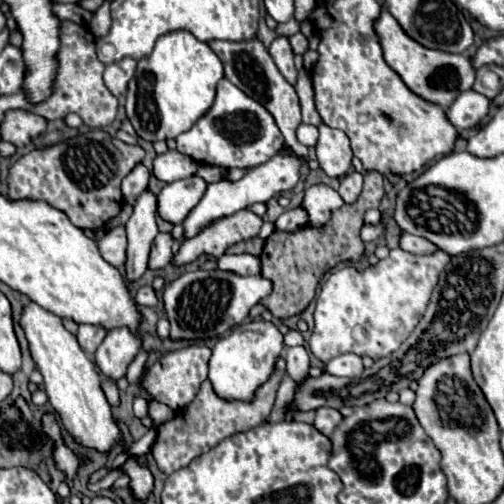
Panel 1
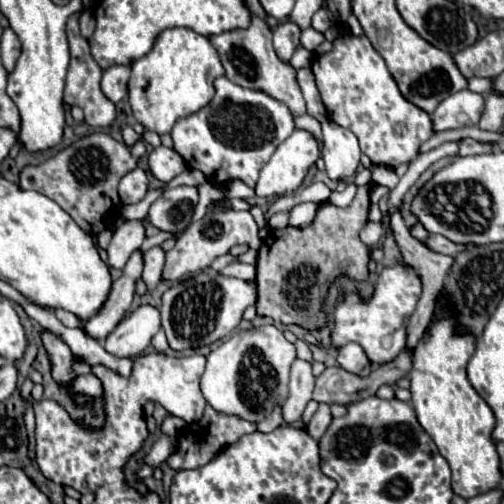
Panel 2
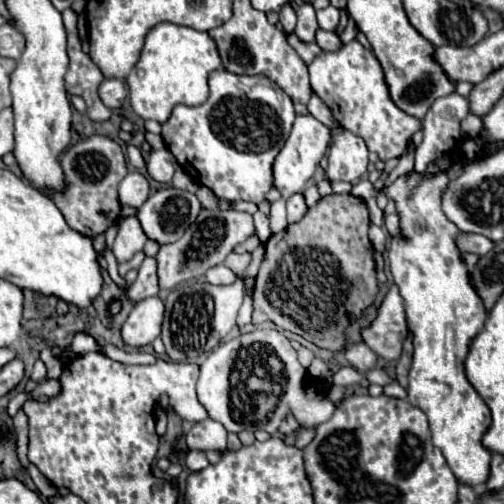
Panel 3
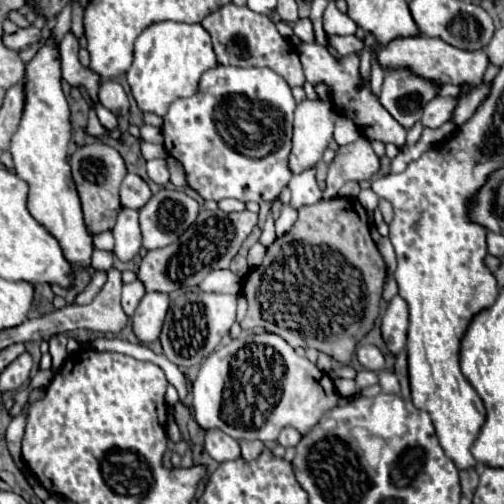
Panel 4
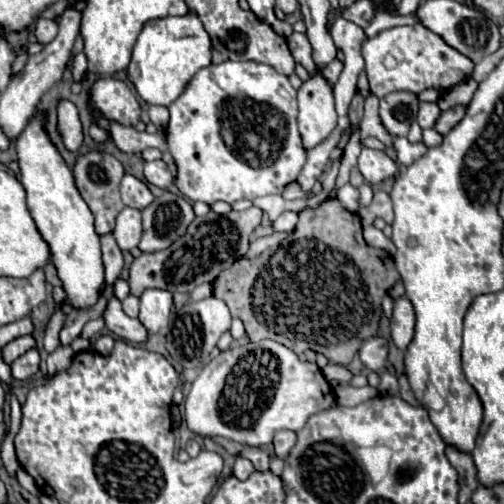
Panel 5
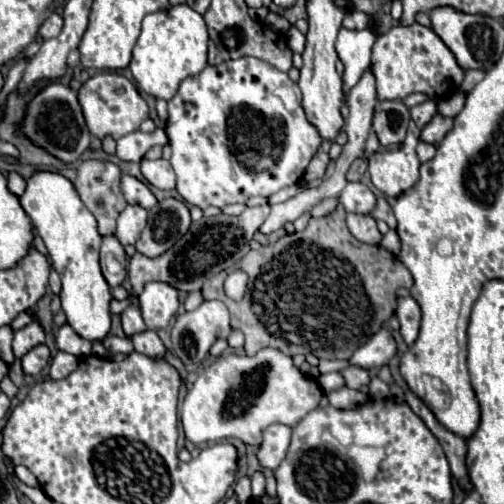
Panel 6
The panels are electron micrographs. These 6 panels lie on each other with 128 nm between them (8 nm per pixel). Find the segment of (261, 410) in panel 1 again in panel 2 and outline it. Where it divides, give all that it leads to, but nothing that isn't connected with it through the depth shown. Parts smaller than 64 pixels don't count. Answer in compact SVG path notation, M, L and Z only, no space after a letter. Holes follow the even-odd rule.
M206 404L206 410L204 410L204 416L190 424L186 428L186 432L182 434L182 430L178 432L178 442L176 442L176 450L168 456L166 464L172 468L172 470L190 470L190 468L200 468L208 462L212 462L220 450L228 444L234 444L240 436L244 434L250 434L256 430L256 424L248 422L248 420L240 420L238 416L228 416L228 414L222 414L222 412L216 412L210 404Z

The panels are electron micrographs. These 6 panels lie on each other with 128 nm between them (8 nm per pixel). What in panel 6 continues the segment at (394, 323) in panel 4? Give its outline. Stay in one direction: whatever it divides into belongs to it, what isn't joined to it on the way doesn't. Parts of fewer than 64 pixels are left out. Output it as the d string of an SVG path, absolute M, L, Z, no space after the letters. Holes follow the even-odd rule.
M400 298L396 316L400 320L400 334L408 346L414 344L418 330L420 330L420 306L416 304L414 298Z

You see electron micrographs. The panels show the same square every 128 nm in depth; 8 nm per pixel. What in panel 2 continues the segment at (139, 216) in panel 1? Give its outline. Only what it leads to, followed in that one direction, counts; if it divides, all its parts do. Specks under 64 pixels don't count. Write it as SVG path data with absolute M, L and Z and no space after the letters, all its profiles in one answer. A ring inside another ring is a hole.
M136 250L132 252L126 266L122 268L122 276L114 282L112 292L106 304L102 306L102 310L84 324L82 330L86 332L86 336L102 342L116 328L116 324L126 316L132 304L136 282L142 276L142 268L144 268L144 256L142 250Z

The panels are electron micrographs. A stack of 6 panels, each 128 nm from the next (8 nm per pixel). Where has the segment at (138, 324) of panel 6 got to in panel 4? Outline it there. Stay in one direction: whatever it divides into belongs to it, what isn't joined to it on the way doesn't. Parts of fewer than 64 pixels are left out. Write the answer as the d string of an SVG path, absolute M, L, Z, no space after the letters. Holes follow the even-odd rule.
M134 280L134 282L122 286L122 308L124 308L124 312L128 316L134 314L136 306L138 306L138 302L140 302L140 298L144 294L146 294L146 288L144 288L144 284L140 280Z

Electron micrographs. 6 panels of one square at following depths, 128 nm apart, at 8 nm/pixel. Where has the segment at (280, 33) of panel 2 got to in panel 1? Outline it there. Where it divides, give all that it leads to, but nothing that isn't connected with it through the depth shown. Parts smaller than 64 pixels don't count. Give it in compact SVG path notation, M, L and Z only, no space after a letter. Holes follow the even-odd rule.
M282 36L276 38L268 52L270 52L274 64L278 66L280 74L294 86L296 78L298 78L298 72L294 68L294 52L292 52L292 48L288 44L288 38L282 38Z

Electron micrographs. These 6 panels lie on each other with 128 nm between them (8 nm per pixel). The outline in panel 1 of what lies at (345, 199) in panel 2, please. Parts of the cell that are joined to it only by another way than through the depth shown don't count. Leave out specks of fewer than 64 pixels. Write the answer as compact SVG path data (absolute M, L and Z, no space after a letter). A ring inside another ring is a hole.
M316 184L304 192L300 208L304 208L308 214L306 226L322 230L324 228L322 224L326 224L330 220L330 214L334 210L338 210L342 204L344 202L336 190L332 190L330 186L324 186L324 184Z

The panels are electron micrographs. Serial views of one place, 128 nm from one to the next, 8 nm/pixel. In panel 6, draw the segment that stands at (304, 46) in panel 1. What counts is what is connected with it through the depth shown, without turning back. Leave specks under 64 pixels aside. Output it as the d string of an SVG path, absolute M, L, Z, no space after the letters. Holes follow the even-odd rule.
M394 26L390 32L380 34L372 46L372 74L376 78L378 100L404 100L408 94L424 92L432 100L442 100L454 94L462 80L464 70L456 62L452 50L426 26Z

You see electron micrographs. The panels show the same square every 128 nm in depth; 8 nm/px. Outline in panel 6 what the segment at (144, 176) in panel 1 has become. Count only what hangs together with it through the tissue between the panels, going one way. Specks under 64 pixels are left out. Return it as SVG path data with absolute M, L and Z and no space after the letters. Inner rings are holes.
M122 176L122 192L124 192L124 198L128 204L138 204L146 210L150 210L152 206L158 204L154 194L148 190L148 186L134 176Z

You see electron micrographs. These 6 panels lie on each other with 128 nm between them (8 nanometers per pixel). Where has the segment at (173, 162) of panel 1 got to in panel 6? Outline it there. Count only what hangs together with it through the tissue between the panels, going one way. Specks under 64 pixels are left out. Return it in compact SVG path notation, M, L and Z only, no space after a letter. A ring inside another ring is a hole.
M158 158L158 160L142 160L142 174L144 178L160 188L160 190L172 190L176 186L176 176L172 172L172 166L168 160Z

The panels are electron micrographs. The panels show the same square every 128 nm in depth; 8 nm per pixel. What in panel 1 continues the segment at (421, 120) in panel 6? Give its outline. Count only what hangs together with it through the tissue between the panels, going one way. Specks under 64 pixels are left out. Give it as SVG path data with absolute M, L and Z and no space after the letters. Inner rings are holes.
M466 90L454 100L454 104L448 108L446 114L448 114L448 120L458 130L466 130L486 120L488 112L490 112L490 100L474 90Z

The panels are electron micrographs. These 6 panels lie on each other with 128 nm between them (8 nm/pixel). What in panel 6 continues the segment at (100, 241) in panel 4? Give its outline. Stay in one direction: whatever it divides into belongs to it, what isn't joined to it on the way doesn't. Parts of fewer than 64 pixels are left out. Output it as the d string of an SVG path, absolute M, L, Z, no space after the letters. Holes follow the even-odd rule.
M104 236L102 238L100 264L102 264L102 274L104 274L106 282L108 282L108 286L110 288L120 286L124 276L126 276L128 256L124 252L124 246L116 240L116 236Z

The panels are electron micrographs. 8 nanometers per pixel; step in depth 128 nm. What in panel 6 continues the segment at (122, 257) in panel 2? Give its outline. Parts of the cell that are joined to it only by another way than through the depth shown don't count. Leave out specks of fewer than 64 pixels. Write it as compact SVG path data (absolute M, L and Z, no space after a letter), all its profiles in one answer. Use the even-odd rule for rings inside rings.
M140 206L124 208L124 212L118 216L118 228L116 228L116 238L122 242L122 246L134 244L140 238L146 220L148 220L148 212L144 208Z

